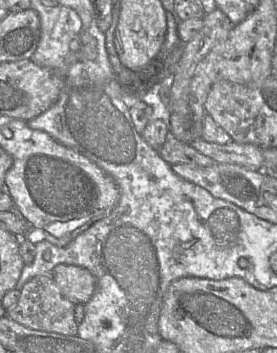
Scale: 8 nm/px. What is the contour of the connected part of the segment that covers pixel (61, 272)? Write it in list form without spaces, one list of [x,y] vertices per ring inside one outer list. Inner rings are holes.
[[[58,264],[52,274],[61,293],[75,305],[87,303],[95,292],[97,280],[83,267]]]

